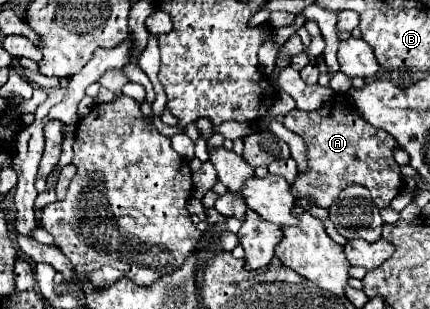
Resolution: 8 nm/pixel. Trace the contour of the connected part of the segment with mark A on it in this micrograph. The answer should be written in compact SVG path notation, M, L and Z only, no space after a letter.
M334 95L316 111L292 109L284 119L284 127L298 133L306 143L308 169L296 175L296 179L290 183L296 199L310 197L312 205L328 209L332 199L336 199L346 185L358 183L370 191L376 207L388 207L390 201L406 187L400 165L392 155L394 149L400 149L396 139L382 129L374 129L362 117L362 113L350 105L350 101L344 103L344 97Z

